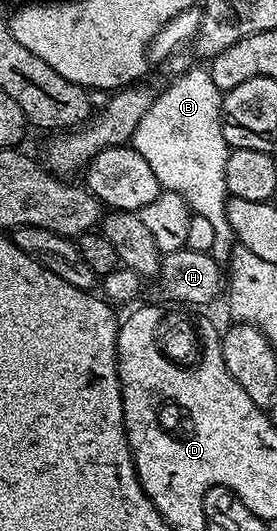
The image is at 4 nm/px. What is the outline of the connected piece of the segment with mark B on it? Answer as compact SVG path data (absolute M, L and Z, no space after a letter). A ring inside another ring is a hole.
M206 68L191 69L183 73L164 93L160 92L149 111L137 123L137 131L133 138L133 147L149 163L153 175L157 175L157 183L163 185L164 190L169 193L176 193L185 199L185 203L191 208L192 213L205 215L209 223L217 230L213 238L213 247L210 255L214 261L227 263L231 260L231 250L237 242L233 235L233 227L229 227L227 218L227 198L229 196L225 187L225 163L229 147L225 143L221 115L223 114L223 93L213 83L210 72Z

